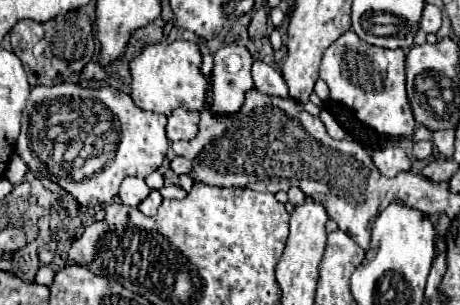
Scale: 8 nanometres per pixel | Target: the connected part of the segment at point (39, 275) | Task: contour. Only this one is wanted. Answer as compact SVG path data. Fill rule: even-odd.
M42 265L38 271L36 271L36 283L40 283L40 285L46 285L46 287L50 287L50 283L52 283L52 279L54 279L54 271L48 267L48 265Z

